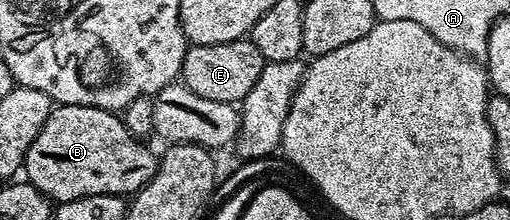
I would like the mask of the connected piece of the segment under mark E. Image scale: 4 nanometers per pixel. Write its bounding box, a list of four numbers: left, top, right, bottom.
[179,37,264,105]

